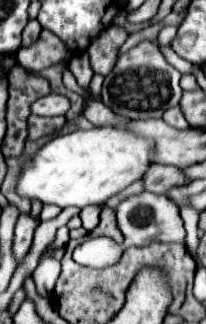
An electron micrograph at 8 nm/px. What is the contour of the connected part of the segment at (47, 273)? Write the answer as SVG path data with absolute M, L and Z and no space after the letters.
M42 258L40 260L38 268L32 274L36 290L38 290L40 296L50 296L52 294L58 274L60 274L60 262L56 262L52 258Z

